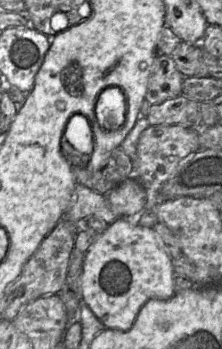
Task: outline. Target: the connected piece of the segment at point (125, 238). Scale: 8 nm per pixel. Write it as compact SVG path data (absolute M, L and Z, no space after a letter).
M118 218L111 224L109 224L105 230L103 230L90 246L88 251L85 253L83 261L83 270L81 274L81 291L82 291L82 303L85 303L96 317L102 322L107 329L115 329L120 331L128 331L137 317L137 314L141 307L152 299L167 300L175 294L175 283L174 283L175 272L173 269L172 259L168 253L164 250L160 244L156 233L151 227L144 227L138 225L130 218Z

